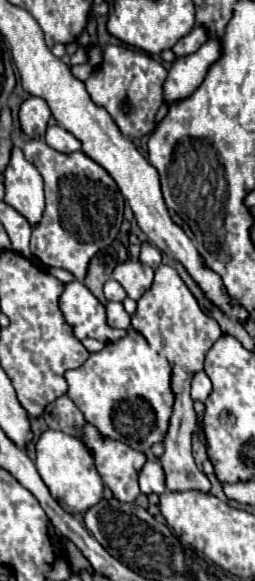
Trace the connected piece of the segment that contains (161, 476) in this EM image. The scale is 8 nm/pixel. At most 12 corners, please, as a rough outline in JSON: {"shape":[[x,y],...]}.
{"shape":[[157,459],[141,469],[141,493],[163,495],[165,473]]}

